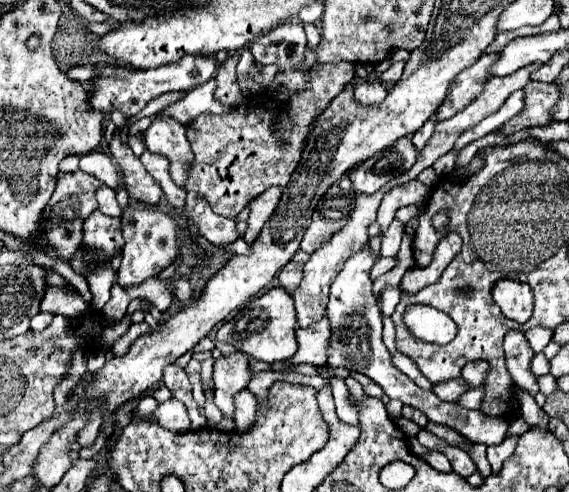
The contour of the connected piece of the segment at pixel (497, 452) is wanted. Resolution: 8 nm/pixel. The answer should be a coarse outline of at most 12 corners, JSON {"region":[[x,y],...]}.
{"region":[[505,438],[501,446],[487,448],[493,472],[513,454],[519,438]]}

